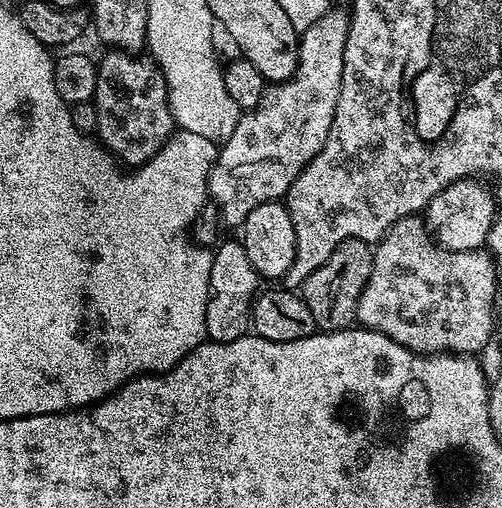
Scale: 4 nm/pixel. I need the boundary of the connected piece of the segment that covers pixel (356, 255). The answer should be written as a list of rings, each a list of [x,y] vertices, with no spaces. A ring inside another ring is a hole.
[[[350,238],[336,244],[336,248],[300,285],[299,295],[304,297],[306,306],[310,306],[310,315],[314,317],[317,329],[321,332],[341,332],[357,323],[356,311],[358,298],[362,298],[362,290],[370,278],[372,269],[373,245],[366,240]]]

